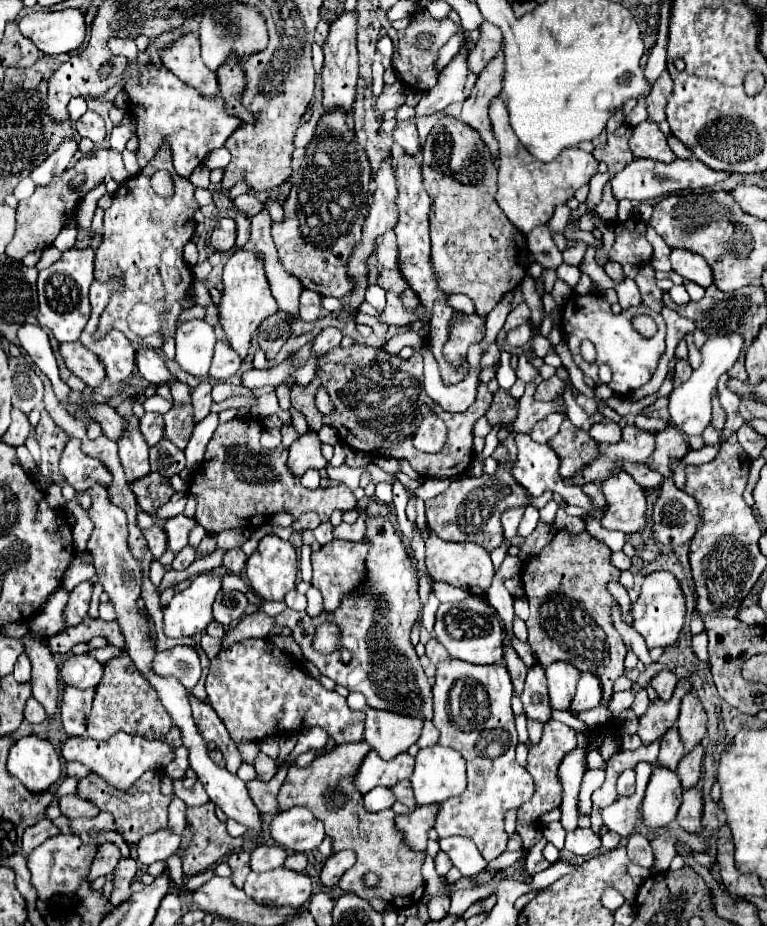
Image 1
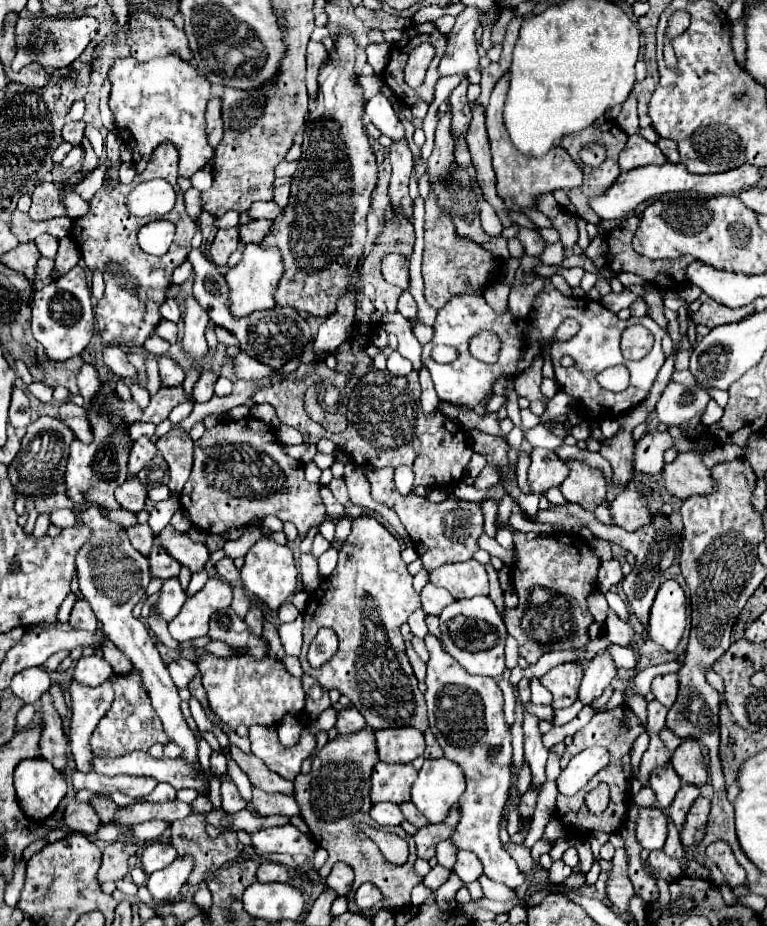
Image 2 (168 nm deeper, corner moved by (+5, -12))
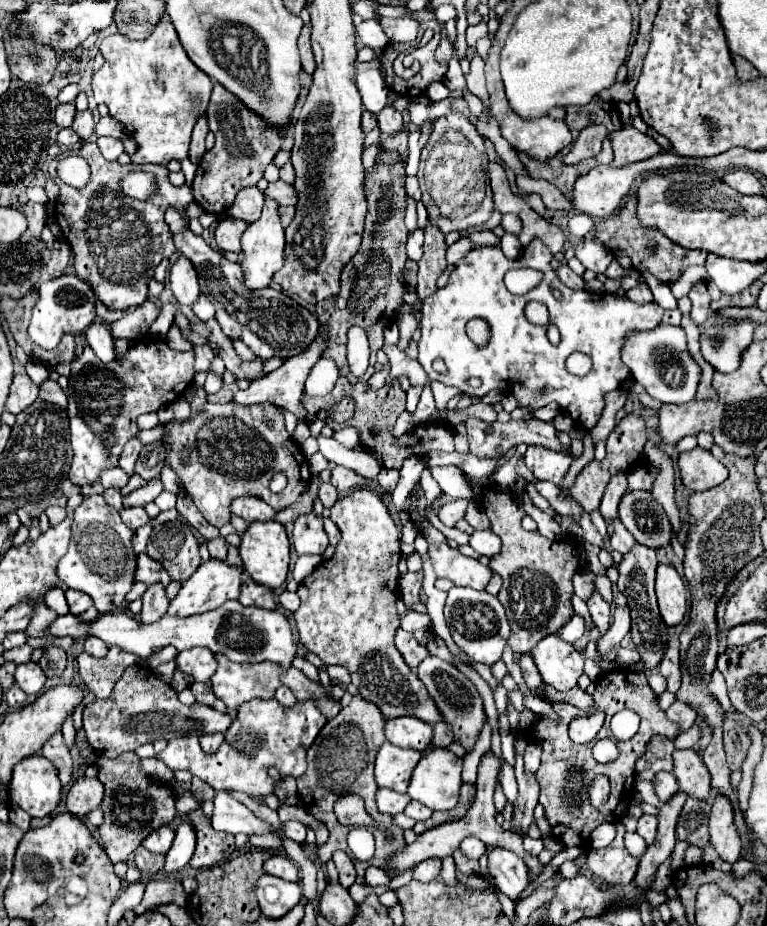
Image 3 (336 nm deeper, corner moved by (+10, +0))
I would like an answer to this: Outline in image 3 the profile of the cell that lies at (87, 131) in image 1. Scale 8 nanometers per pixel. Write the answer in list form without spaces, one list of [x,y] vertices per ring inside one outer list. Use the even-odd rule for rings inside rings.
[[[74,102],[60,104],[60,106],[56,108],[56,124],[58,124],[60,128],[68,128],[68,126],[72,126],[72,122],[74,122],[74,114],[76,114]]]

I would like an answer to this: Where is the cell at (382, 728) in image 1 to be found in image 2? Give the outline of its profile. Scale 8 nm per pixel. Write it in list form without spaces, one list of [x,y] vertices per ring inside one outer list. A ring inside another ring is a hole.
[[[385,728],[375,730],[377,754],[385,764],[407,764],[423,754],[423,732],[415,728]]]

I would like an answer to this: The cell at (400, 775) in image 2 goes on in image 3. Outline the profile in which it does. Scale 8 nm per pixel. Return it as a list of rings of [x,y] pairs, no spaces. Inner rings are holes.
[[[384,742],[376,756],[376,782],[380,788],[390,788],[394,792],[406,792],[410,784],[412,770],[422,758],[416,750],[404,750],[390,742]]]

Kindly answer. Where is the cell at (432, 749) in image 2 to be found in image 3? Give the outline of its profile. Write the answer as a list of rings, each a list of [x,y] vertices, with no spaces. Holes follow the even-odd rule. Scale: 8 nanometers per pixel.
[[[438,722],[438,724],[434,726],[434,740],[432,740],[432,744],[434,744],[436,748],[448,748],[452,742],[454,742],[452,730],[448,730],[448,726],[446,726],[444,722]]]

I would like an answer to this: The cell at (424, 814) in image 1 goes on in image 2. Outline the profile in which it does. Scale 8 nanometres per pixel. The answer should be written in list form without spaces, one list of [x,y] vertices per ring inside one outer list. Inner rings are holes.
[[[453,806],[453,810],[447,814],[445,822],[439,822],[439,824],[429,824],[429,826],[423,826],[419,828],[413,838],[415,838],[415,846],[417,846],[417,856],[423,858],[423,860],[429,860],[433,854],[435,854],[435,846],[437,842],[441,840],[447,840],[459,820],[459,810]]]

